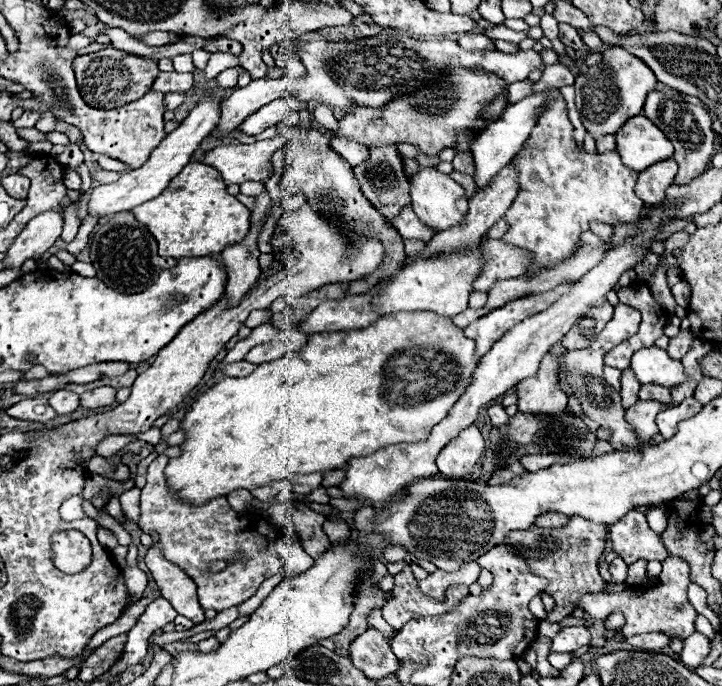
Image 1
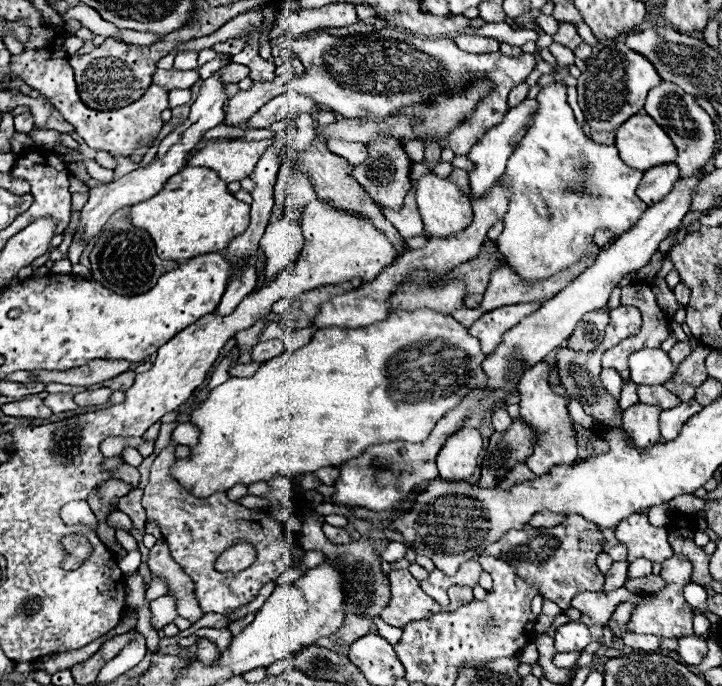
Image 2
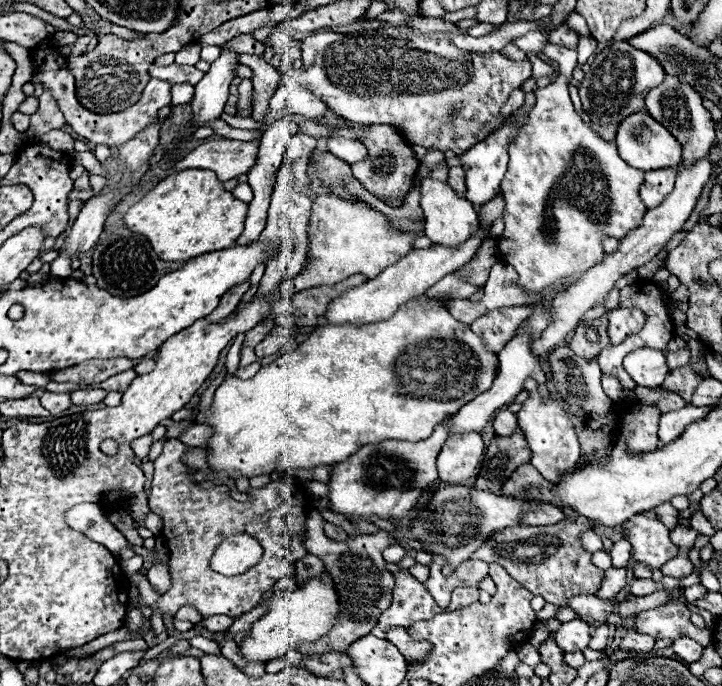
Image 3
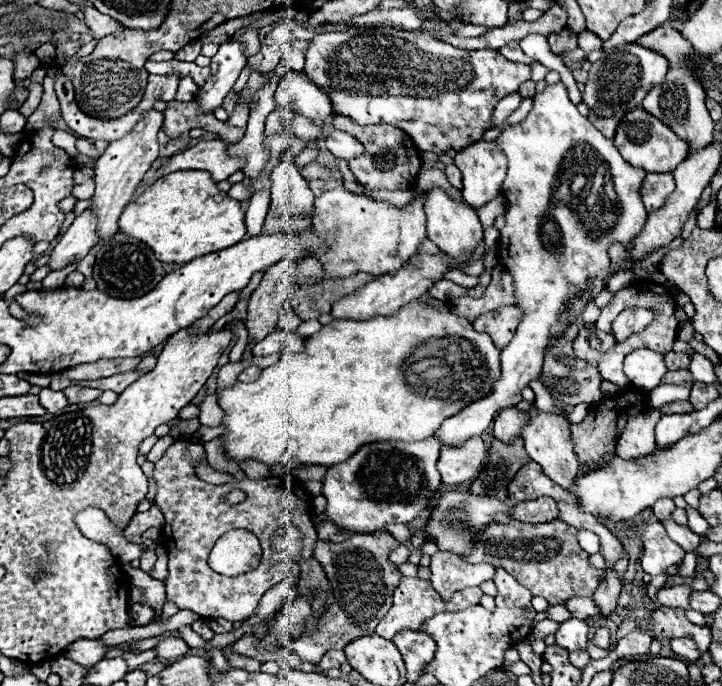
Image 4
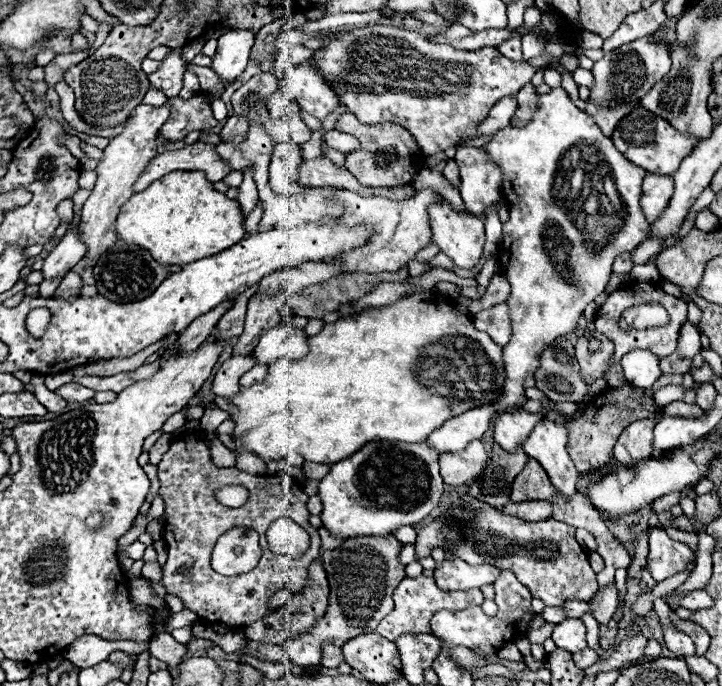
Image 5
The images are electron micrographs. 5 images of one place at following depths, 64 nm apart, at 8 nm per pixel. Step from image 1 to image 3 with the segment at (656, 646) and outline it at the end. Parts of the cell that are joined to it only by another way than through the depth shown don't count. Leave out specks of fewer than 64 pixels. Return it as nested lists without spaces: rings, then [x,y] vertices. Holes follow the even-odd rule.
[[[630,630],[622,642],[620,642],[620,648],[624,650],[634,650],[634,652],[650,652],[654,648],[654,638],[648,636],[648,634],[638,634],[634,630]]]

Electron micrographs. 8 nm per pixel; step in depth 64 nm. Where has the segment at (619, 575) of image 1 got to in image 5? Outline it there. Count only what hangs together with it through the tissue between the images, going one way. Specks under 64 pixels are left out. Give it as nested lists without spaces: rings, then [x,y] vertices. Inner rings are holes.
[[[614,584],[610,586],[602,586],[598,588],[598,592],[594,594],[594,598],[590,600],[592,606],[592,616],[600,622],[600,624],[608,624],[616,612],[618,606],[618,590]]]

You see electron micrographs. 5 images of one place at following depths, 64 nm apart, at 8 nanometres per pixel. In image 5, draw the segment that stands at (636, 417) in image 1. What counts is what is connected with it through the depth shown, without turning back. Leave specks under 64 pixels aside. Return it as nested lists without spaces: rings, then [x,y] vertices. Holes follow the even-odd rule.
[[[644,418],[632,422],[618,438],[614,446],[614,458],[622,464],[636,464],[638,460],[646,460],[652,456],[652,428],[658,418]]]

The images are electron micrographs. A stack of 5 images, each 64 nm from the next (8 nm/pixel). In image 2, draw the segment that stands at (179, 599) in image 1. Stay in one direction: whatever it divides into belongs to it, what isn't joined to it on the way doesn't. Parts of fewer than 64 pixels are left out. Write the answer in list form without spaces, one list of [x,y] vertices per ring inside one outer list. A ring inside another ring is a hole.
[[[158,540],[150,548],[146,564],[156,578],[162,578],[168,585],[168,594],[176,598],[178,615],[188,618],[190,622],[198,622],[204,616],[204,612],[194,600],[194,582],[170,558],[170,552],[164,540]]]

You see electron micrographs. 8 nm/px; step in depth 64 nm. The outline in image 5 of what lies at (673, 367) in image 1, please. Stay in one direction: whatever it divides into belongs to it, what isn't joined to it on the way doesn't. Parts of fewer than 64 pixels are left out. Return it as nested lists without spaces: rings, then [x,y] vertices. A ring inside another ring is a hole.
[[[632,350],[622,358],[622,368],[626,380],[638,388],[652,388],[662,376],[660,358],[650,350]]]

